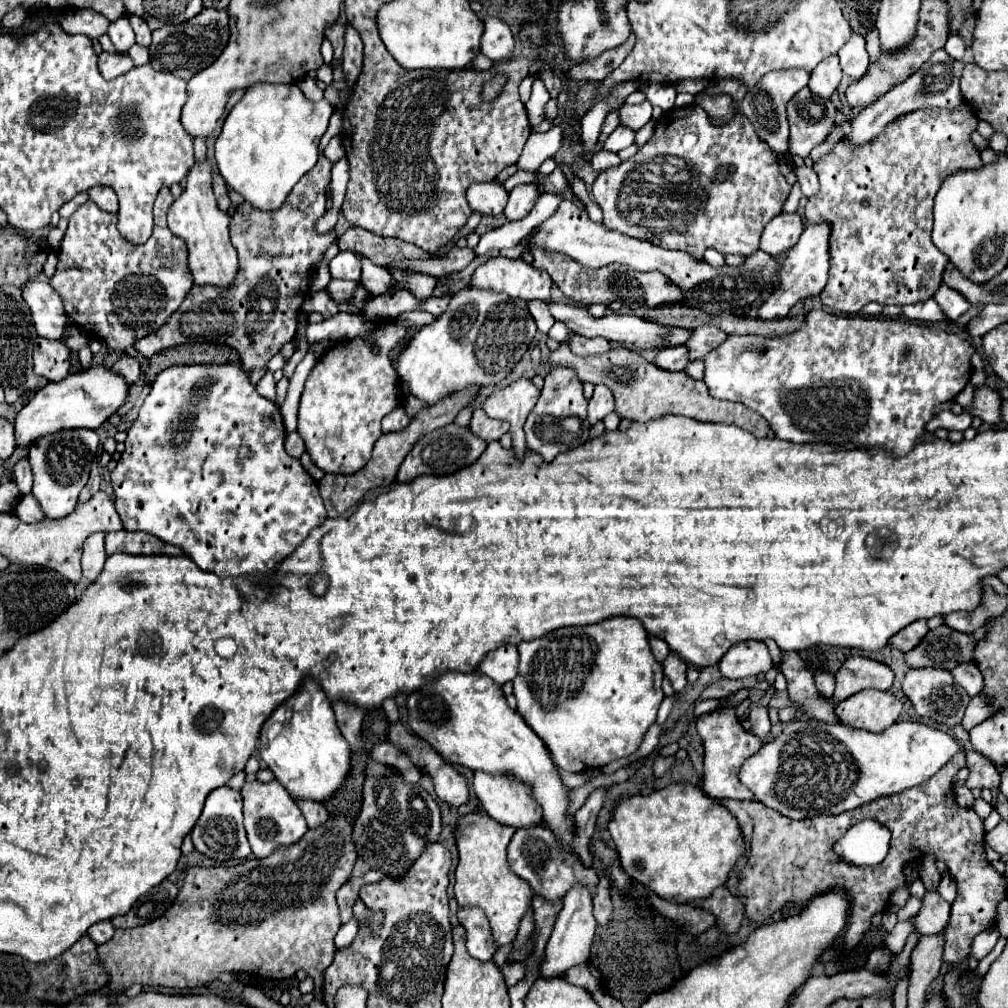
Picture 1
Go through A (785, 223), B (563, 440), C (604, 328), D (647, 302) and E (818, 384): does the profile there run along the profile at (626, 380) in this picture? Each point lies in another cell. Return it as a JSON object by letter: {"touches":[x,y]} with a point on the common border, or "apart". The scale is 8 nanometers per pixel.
{"A":"apart","B":{"touches":[572,370]},"C":{"touches":[627,347]},"D":"apart","E":{"touches":[736,402]}}

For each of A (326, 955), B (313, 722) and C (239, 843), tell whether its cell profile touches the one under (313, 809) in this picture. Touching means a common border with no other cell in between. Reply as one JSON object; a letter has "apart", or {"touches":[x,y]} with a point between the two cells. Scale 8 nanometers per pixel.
{"A":{"touches":[320,825]},"B":{"touches":[310,798]},"C":"apart"}

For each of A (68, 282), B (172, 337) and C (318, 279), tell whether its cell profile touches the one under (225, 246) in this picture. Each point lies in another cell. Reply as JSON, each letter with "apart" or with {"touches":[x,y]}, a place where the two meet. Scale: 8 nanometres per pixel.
{"A":{"touches":[180,238]},"B":{"touches":[237,259]},"C":"apart"}

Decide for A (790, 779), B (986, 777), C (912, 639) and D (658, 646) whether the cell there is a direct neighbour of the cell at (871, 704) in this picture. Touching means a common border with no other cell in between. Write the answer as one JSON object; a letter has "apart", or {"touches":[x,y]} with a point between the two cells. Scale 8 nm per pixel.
{"A":{"touches":[868,730]},"B":"apart","C":"apart","D":"apart"}

